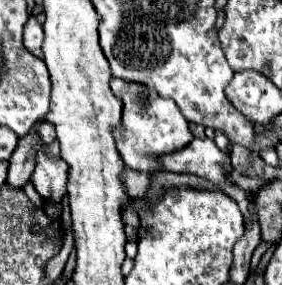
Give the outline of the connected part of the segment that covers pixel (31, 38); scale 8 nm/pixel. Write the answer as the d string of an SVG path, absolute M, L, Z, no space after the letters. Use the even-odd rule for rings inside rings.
M31 16L29 22L27 22L27 26L25 26L25 34L23 34L23 44L25 44L25 48L27 48L31 54L39 56L39 54L41 54L41 46L43 46L43 38L45 38L43 26L37 22L35 16Z

